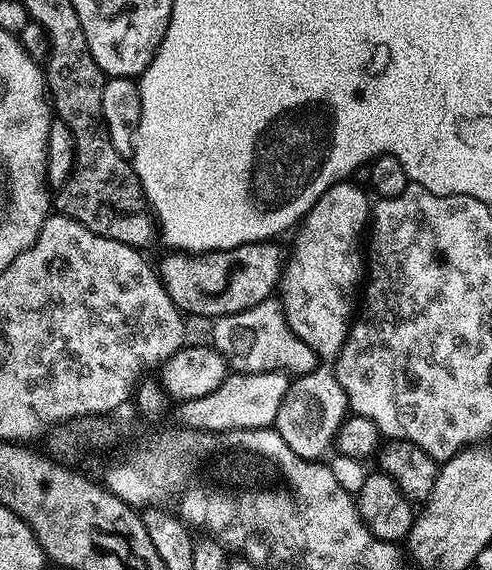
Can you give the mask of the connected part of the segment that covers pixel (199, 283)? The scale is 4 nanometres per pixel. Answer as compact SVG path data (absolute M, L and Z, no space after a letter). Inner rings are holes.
M259 240L256 244L243 244L228 252L208 252L205 254L173 253L172 257L160 268L160 277L164 287L172 295L173 300L185 313L193 312L196 316L229 316L242 310L250 310L250 306L258 306L258 302L269 299L272 292L281 287L284 269L286 267L286 252L272 240Z

